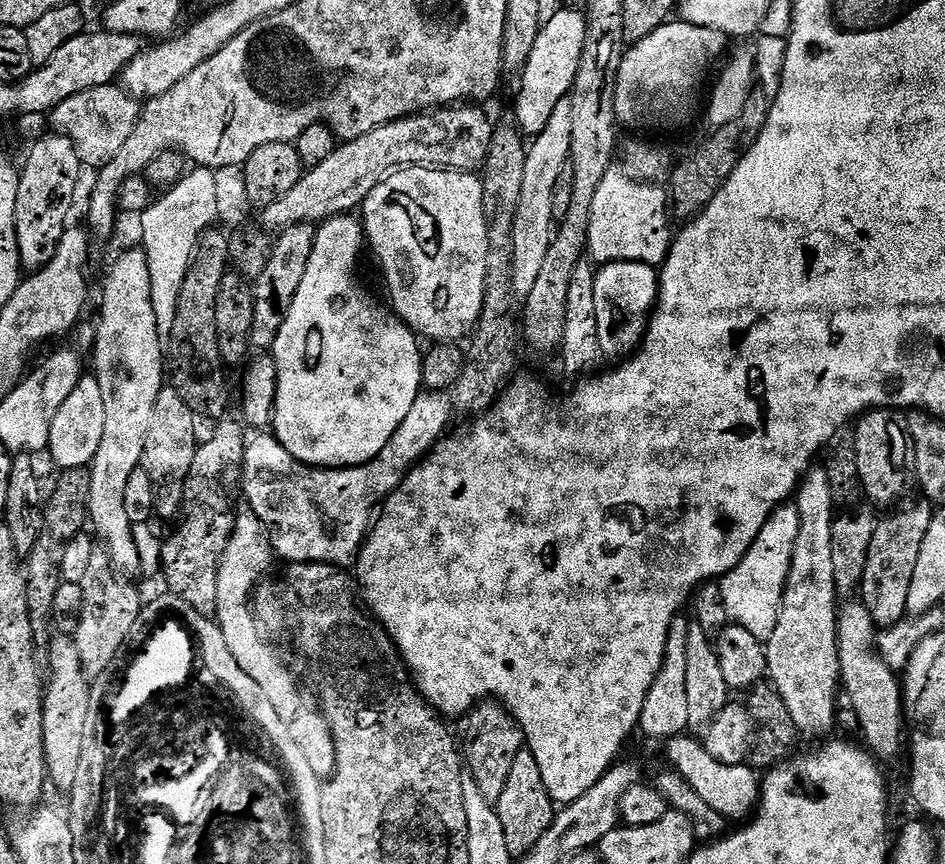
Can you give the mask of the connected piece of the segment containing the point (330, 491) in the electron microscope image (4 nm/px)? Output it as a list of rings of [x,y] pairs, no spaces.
[[[421,391],[420,396],[414,398],[414,406],[410,406],[406,418],[402,418],[402,426],[394,430],[394,438],[386,442],[383,450],[369,464],[359,464],[356,468],[311,468],[309,464],[298,462],[294,454],[290,454],[290,450],[286,450],[286,446],[276,440],[275,435],[253,435],[256,437],[253,440],[251,437],[244,446],[244,496],[248,499],[247,507],[264,525],[273,553],[279,559],[281,556],[288,564],[335,564],[338,568],[351,569],[374,523],[378,505],[449,431],[448,423],[452,416],[454,396],[451,391]]]

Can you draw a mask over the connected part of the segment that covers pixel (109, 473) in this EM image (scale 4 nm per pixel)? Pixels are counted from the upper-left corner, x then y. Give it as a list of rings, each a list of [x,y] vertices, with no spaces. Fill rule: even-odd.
[[[143,247],[129,248],[113,260],[112,269],[104,280],[104,297],[100,300],[100,324],[95,325],[94,375],[98,386],[102,386],[102,442],[98,442],[98,454],[94,454],[91,464],[87,467],[90,474],[88,518],[90,528],[96,531],[95,539],[100,544],[101,542],[105,544],[103,547],[113,565],[121,573],[136,574],[140,572],[141,545],[138,543],[138,538],[136,542],[136,536],[132,533],[134,525],[126,514],[126,486],[130,482],[130,476],[140,468],[146,430],[150,430],[150,417],[154,414],[154,402],[158,402],[158,394],[166,386],[166,348],[154,318],[150,294],[152,283]]]

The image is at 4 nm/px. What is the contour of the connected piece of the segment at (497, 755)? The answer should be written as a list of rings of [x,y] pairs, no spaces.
[[[495,699],[479,701],[463,717],[464,740],[462,760],[466,765],[467,775],[478,782],[478,790],[482,790],[482,798],[497,801],[502,798],[502,789],[506,786],[506,777],[510,774],[510,766],[514,758],[525,747],[524,733],[516,724],[516,719],[504,709],[503,704]]]

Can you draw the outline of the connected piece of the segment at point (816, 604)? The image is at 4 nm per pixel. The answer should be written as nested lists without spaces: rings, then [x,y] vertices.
[[[813,466],[804,474],[800,487],[794,493],[794,503],[800,515],[797,538],[794,542],[792,565],[786,578],[786,586],[780,603],[780,613],[776,616],[776,625],[766,642],[768,650],[767,679],[778,690],[790,718],[794,718],[797,733],[808,736],[827,737],[828,731],[837,727],[836,690],[841,687],[839,668],[839,648],[836,638],[838,595],[834,582],[833,557],[830,555],[830,534],[834,519],[834,505],[830,494],[830,481],[826,479],[826,470],[822,466]]]

